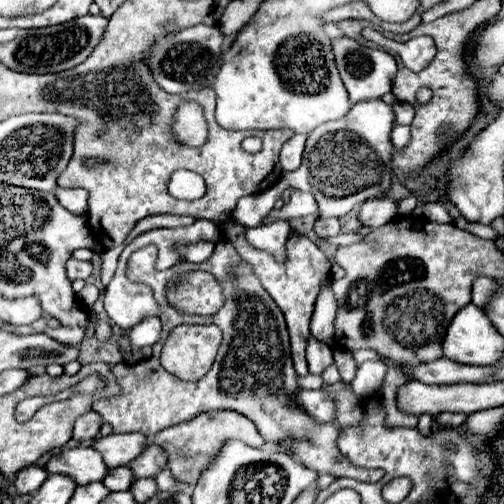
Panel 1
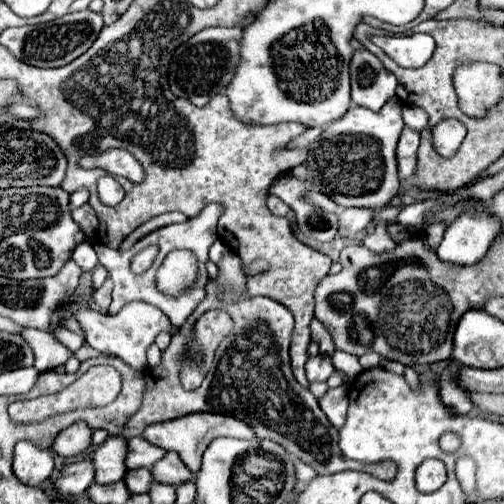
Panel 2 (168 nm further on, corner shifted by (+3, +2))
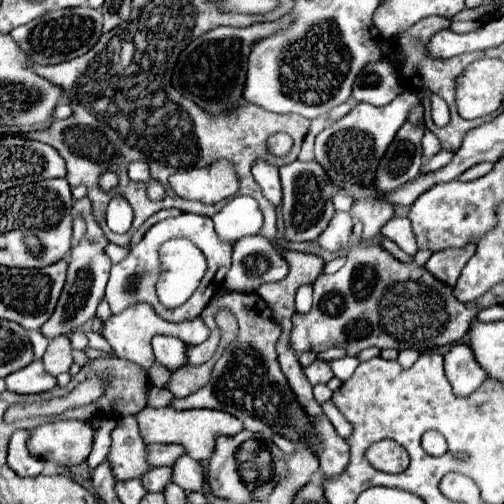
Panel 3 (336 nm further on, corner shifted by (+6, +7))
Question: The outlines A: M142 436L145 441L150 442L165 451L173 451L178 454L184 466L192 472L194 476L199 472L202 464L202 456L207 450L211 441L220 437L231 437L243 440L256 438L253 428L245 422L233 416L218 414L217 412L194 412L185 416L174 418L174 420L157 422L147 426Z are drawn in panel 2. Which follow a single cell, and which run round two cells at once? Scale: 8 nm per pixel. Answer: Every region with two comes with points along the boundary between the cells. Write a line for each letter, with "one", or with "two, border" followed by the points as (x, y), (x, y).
A: one

